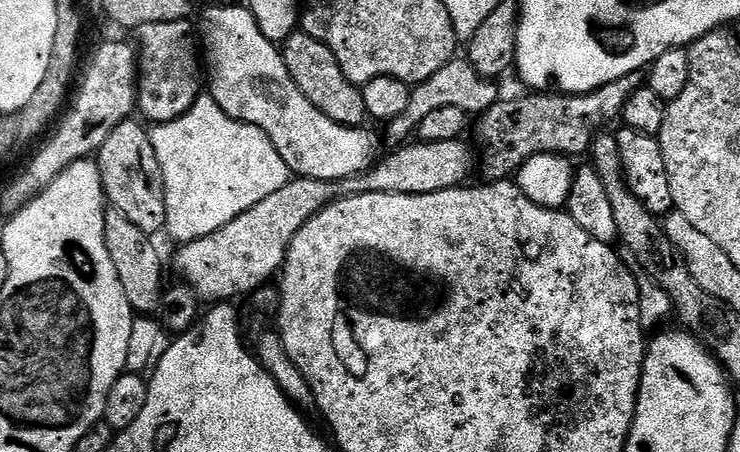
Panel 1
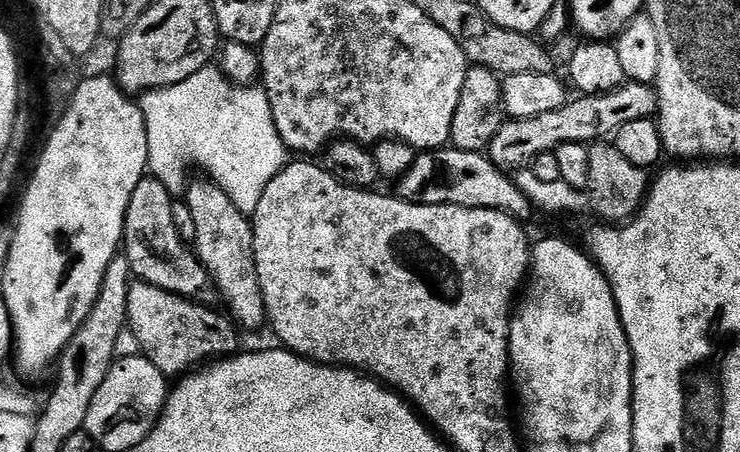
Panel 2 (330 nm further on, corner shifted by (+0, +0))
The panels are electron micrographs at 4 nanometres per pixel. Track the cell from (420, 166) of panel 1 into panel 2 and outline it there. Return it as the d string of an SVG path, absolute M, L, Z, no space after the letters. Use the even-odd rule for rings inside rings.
M628 82L624 87L615 88L601 96L577 95L563 108L550 110L550 114L525 120L505 119L498 134L494 134L494 138L488 144L486 155L498 169L524 170L538 154L555 152L562 144L591 145L593 142L604 142L615 137L616 132L622 130L622 126L627 126L629 122L651 120L656 115L655 87Z

